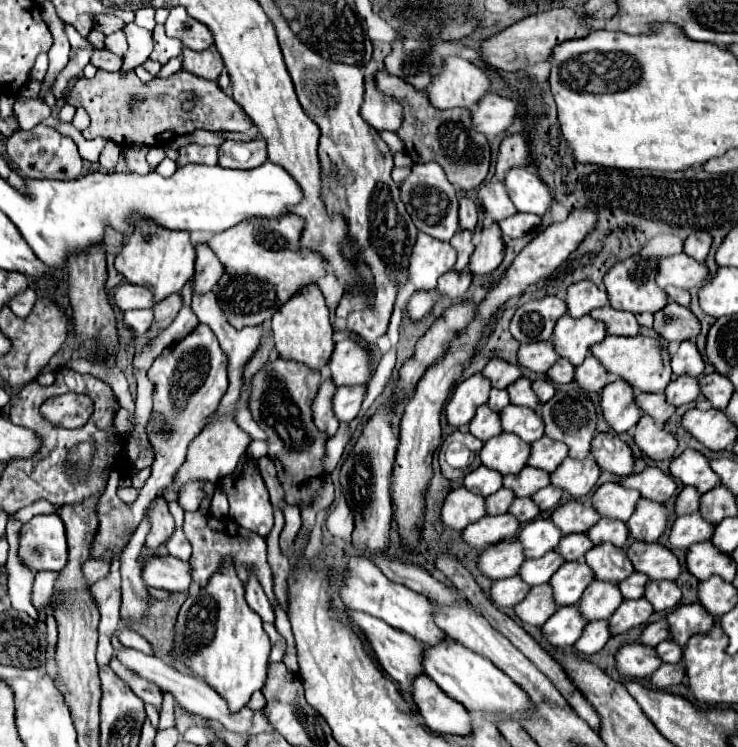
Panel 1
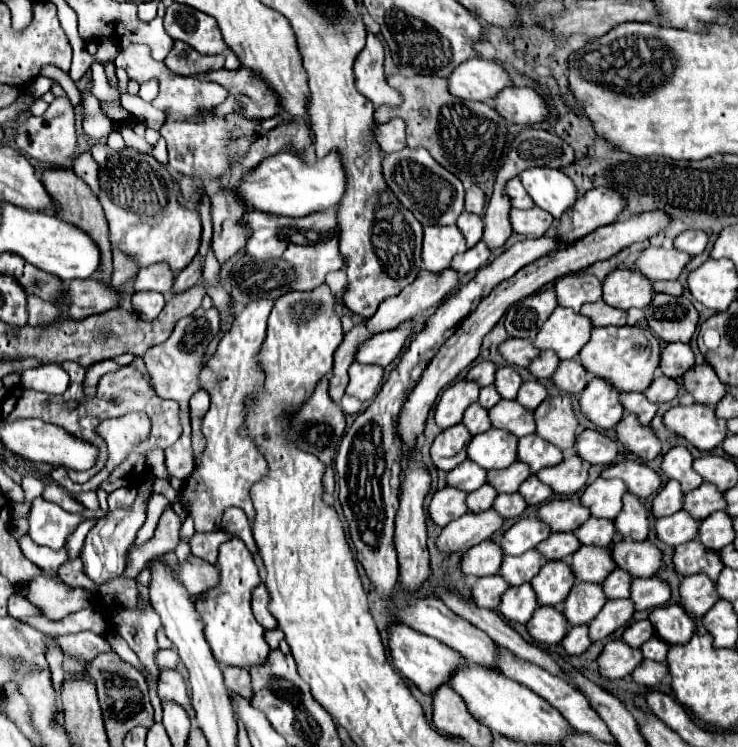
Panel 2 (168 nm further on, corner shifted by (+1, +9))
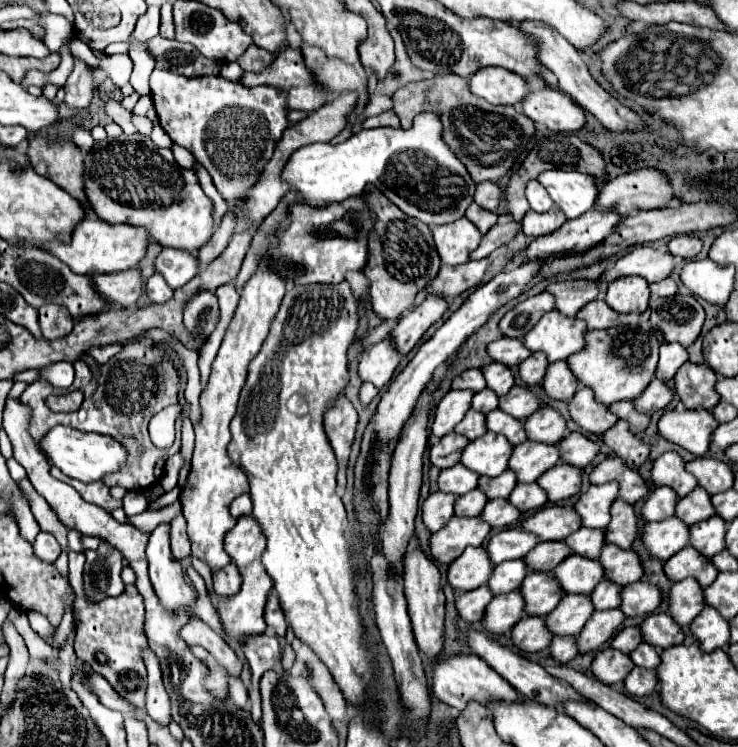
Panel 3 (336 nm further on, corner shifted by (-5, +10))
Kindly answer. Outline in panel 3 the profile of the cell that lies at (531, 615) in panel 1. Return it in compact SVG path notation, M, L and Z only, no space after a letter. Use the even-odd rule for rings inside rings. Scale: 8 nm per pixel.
M510 592L506 596L494 596L492 602L486 606L482 628L486 628L486 632L490 634L508 634L510 628L524 616L526 616L524 600L520 592Z

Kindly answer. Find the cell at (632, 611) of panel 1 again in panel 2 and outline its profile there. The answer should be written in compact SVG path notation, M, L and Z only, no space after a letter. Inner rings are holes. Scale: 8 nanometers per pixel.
M620 599L620 601L608 601L602 611L594 617L590 623L590 639L598 641L608 635L612 635L616 629L624 627L630 617L634 615L634 605L632 599Z

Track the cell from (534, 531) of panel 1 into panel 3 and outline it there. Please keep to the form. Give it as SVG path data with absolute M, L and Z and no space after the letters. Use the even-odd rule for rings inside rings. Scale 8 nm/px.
M512 526L490 536L486 544L486 552L492 564L502 564L506 560L524 558L536 544L538 538L534 534L524 532L520 526Z

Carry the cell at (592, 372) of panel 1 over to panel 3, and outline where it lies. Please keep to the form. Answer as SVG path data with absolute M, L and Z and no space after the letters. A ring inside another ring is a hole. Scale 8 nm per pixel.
M560 360L560 362L554 362L548 366L546 376L542 380L542 388L548 398L568 402L574 396L574 392L578 390L578 380L570 372L568 364Z

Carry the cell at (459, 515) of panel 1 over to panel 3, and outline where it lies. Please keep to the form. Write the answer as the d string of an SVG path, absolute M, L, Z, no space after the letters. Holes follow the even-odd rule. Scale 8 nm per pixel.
M434 492L422 504L422 522L430 532L438 532L454 516L454 494Z

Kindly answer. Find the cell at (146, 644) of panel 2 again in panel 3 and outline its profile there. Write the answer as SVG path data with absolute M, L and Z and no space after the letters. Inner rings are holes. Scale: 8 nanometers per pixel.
M152 650L144 652L146 668L148 668L148 688L146 688L146 712L150 714L152 720L156 720L162 726L168 726L172 716L170 716L170 698L168 692L162 684L162 672L158 658L154 656Z

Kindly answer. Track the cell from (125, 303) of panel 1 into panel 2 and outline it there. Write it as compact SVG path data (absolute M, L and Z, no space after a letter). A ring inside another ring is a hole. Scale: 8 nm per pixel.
M150 265L150 267L142 267L134 279L134 291L142 293L142 291L160 291L166 293L172 287L172 279L174 273L170 271L168 265Z

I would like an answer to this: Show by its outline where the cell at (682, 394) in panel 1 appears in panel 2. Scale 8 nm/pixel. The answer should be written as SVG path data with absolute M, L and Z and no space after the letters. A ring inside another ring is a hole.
M656 377L650 385L648 391L644 391L644 395L652 401L652 403L666 403L666 401L672 401L676 395L678 395L678 383L676 379L670 379L670 377Z

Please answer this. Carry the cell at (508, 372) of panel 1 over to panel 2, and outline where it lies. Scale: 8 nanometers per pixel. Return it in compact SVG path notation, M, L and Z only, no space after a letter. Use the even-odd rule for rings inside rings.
M480 361L478 365L474 365L470 371L468 371L468 377L466 379L472 379L476 381L480 387L486 387L486 385L492 385L494 377L496 377L496 365L492 365L490 361Z

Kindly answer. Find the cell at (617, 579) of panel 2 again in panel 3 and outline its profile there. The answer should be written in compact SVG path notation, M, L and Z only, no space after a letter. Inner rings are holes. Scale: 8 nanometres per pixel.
M602 580L594 592L590 594L590 600L594 604L594 610L610 610L610 608L618 608L620 606L620 590L622 586Z

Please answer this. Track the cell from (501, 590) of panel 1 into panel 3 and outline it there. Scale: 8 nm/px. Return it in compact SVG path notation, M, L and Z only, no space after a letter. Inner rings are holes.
M488 586L470 590L470 592L462 592L462 594L456 596L458 616L468 624L476 624L476 622L482 620L484 610L486 610L490 600L492 600L492 594L490 594Z

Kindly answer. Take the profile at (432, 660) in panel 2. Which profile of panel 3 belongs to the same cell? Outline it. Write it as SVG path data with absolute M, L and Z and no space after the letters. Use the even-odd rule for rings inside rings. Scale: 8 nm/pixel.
M458 654L452 658L442 658L432 672L432 692L436 694L438 700L446 702L448 706L456 710L464 710L468 702L480 702L480 704L492 704L492 700L502 700L502 702L514 702L520 700L520 694L514 686L510 686L494 668L490 668L482 658L474 654Z

